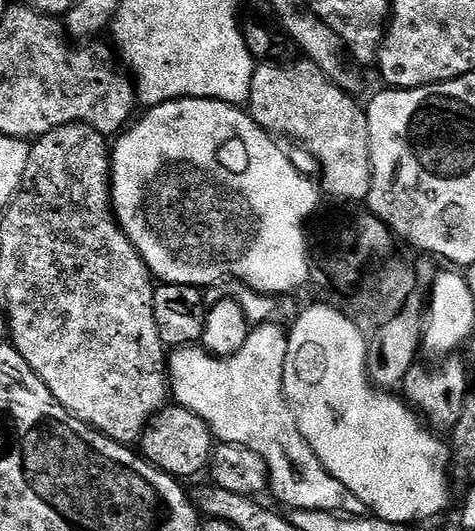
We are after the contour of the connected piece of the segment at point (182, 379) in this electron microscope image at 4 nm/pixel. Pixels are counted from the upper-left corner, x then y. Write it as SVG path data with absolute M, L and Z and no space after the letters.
M264 323L261 327L253 326L249 330L246 341L242 345L242 349L238 349L238 353L227 355L224 359L217 359L216 356L208 354L203 346L193 345L190 347L177 347L167 356L168 364L168 386L170 395L179 406L190 409L190 413L198 413L198 417L202 417L202 421L206 421L206 425L212 431L213 436L221 443L233 443L234 445L242 445L254 449L254 453L258 453L258 457L262 457L262 461L266 461L268 466L268 482L270 484L270 495L273 495L280 503L285 503L288 509L297 511L298 509L322 509L323 511L338 511L342 515L362 515L365 514L366 508L362 501L358 501L358 497L354 497L354 493L350 493L350 489L346 489L346 485L342 485L342 481L338 481L338 477L330 474L322 465L322 461L318 461L318 457L314 453L314 449L310 449L310 445L306 441L306 437L302 437L302 433L298 429L298 421L294 417L294 413L290 409L288 399L284 395L284 366L286 365L286 349L288 348L288 331L280 328L276 323Z

